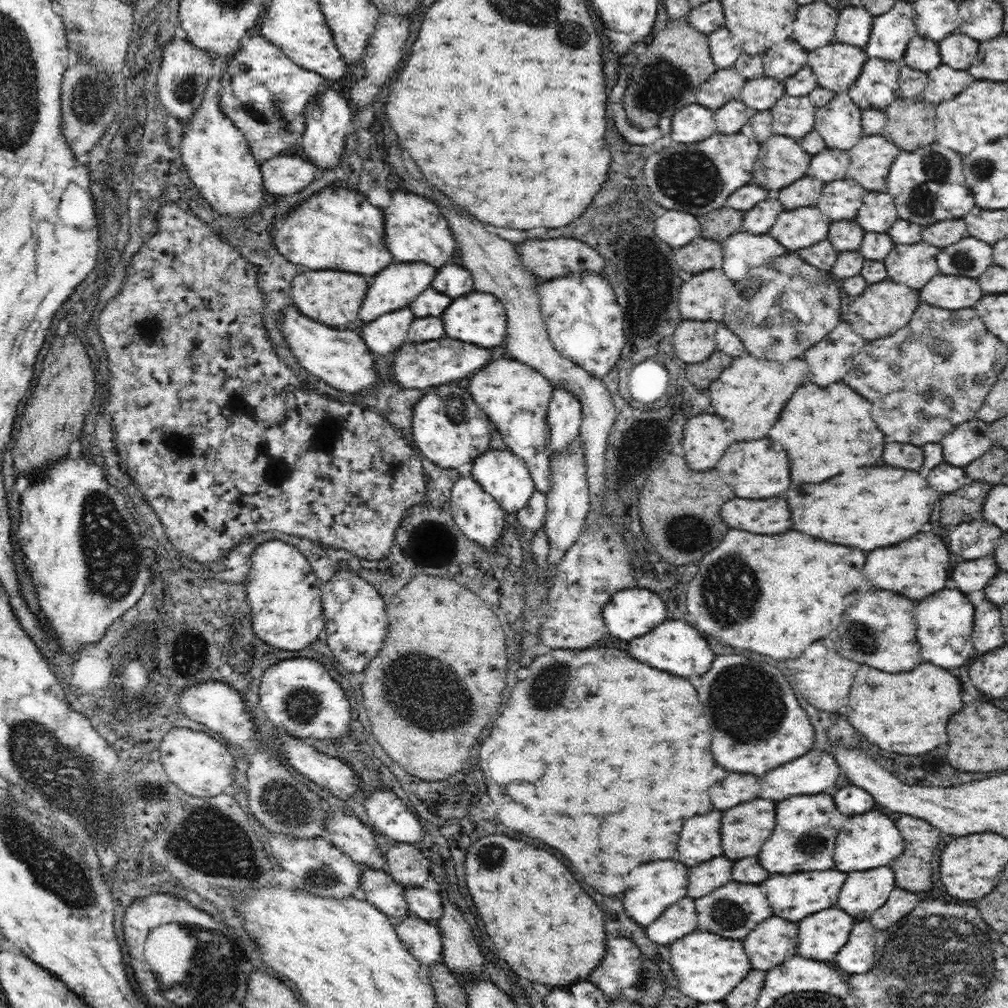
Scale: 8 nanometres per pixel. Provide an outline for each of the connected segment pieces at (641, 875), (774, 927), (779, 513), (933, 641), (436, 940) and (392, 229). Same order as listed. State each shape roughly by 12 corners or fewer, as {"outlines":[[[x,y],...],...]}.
{"outlines":[[[672,860],[630,872],[624,908],[648,926],[684,898],[686,866]],[[772,916],[746,938],[754,970],[794,956],[798,924]],[[732,498],[730,528],[782,534],[792,528],[786,498]],[[944,588],[916,608],[924,662],[968,664],[974,606]],[[409,913],[395,927],[422,967],[442,964],[436,924]],[[394,192],[386,244],[396,262],[442,268],[457,248],[434,202]]]}

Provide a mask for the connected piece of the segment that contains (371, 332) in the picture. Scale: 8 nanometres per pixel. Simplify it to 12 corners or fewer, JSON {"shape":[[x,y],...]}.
{"shape":[[409,307],[358,330],[371,352],[392,357],[414,320]]}

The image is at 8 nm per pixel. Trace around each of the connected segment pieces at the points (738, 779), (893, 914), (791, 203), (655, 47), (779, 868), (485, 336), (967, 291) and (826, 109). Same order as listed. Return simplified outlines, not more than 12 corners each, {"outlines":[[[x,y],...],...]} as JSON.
{"outlines":[[[734,772],[710,788],[712,804],[726,810],[758,798],[756,776]],[[895,886],[870,920],[884,930],[918,904],[914,892]],[[796,180],[772,196],[786,210],[817,204],[823,182]],[[682,20],[636,58],[623,107],[640,130],[696,103],[718,70]],[[830,794],[776,804],[770,874],[834,868],[844,815]],[[489,292],[456,298],[445,334],[484,348],[507,333],[502,302]],[[940,272],[920,300],[950,310],[972,308],[983,294],[970,277]],[[840,92],[817,107],[813,128],[828,149],[864,137],[862,110]]]}

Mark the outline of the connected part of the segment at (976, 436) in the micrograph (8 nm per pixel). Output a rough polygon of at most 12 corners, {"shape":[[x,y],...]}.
{"shape":[[989,423],[955,426],[941,440],[943,460],[965,468],[994,446]]}

